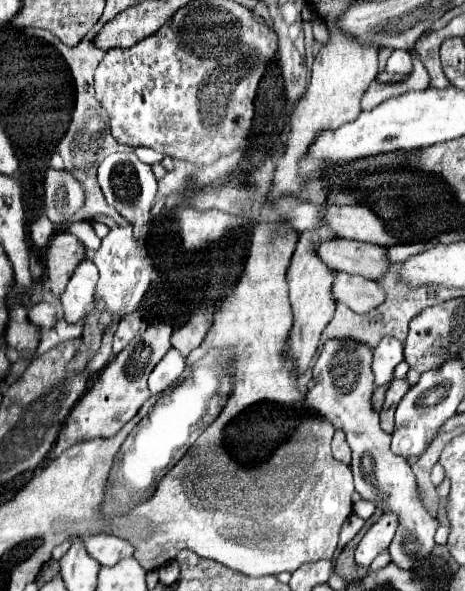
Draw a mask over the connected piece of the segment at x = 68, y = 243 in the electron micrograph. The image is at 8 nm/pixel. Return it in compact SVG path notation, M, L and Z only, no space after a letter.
M68 231L56 233L52 241L48 243L44 251L44 265L46 265L46 277L50 283L50 291L60 297L68 279L72 277L72 271L76 269L76 263L84 259L86 251L84 245L70 235Z

